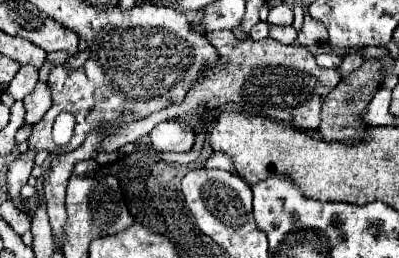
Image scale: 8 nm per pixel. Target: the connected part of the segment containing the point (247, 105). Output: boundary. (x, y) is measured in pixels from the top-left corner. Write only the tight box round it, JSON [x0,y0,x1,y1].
[99,31,341,153]

